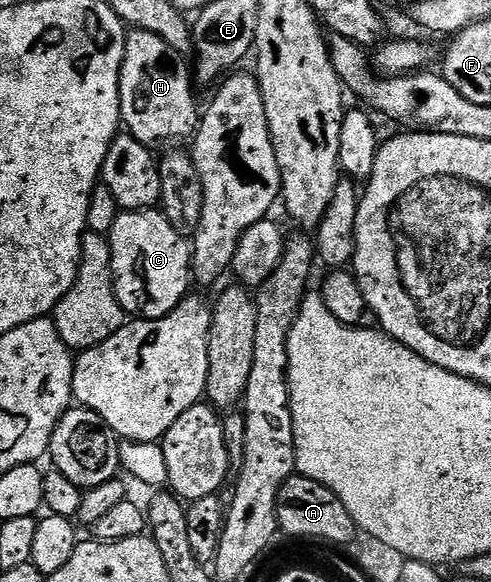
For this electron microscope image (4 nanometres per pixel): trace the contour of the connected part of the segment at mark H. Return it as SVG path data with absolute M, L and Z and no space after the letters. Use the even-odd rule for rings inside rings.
M133 30L126 35L121 63L121 118L128 135L156 146L164 140L188 141L196 133L199 108L197 112L197 100L193 97L195 80L185 60L182 53L155 34Z

